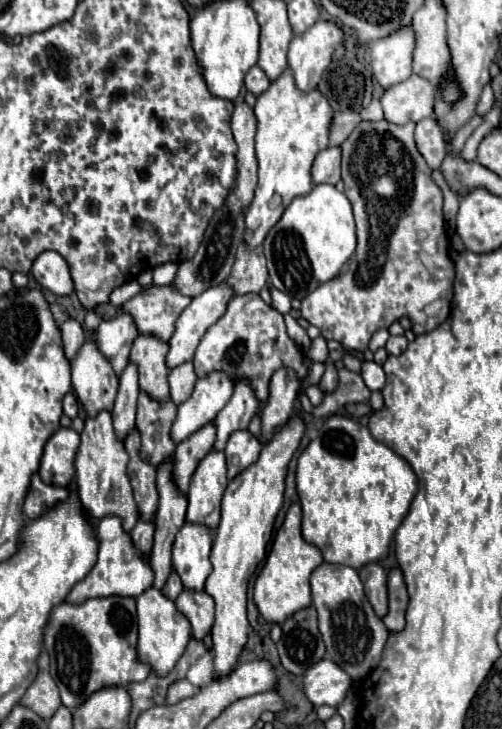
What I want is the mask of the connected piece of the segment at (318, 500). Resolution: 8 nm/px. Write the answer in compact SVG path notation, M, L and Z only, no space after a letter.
M330 417L318 437L298 457L296 471L296 489L302 505L302 537L306 543L316 545L326 563L348 565L360 569L366 563L380 561L388 555L388 545L408 513L408 507L418 491L418 479L412 467L388 449L384 443L378 443L368 427L360 425L352 417Z

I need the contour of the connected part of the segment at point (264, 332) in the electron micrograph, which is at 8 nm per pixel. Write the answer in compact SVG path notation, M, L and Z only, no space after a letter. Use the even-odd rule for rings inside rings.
M258 293L234 297L226 313L204 333L194 355L194 369L198 377L204 377L214 369L228 373L234 381L240 377L248 377L260 401L266 399L268 381L272 373L280 367L292 367L298 377L308 375L308 369L300 361L298 345L286 333L282 313L266 305Z

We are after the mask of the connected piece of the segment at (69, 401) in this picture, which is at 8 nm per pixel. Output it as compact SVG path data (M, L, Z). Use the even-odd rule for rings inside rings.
M68 393L68 395L64 397L64 413L66 413L70 419L74 419L74 417L80 413L80 409L78 409L78 401L76 401L74 393Z

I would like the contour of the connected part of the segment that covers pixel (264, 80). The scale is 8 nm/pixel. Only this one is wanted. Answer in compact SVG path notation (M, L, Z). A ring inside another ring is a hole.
M254 65L248 73L246 73L246 81L244 81L246 89L252 91L254 95L260 95L268 89L270 79L266 77L266 73L262 73L262 69L258 69L258 65Z

